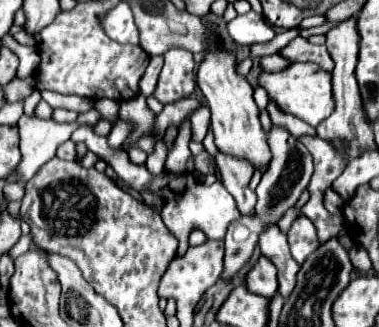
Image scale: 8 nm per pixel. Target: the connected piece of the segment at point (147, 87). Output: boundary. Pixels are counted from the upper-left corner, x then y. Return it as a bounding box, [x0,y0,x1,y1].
[140,55,164,97]

